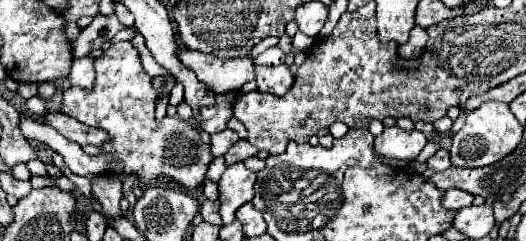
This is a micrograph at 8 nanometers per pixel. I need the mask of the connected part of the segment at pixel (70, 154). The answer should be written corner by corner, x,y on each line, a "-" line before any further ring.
118,42
112,44
108,50
102,52
94,60
96,80
90,92
86,92
80,86
68,86
64,90
62,98
62,114
76,118
78,122
102,128
108,132
108,142
102,144
102,152
98,156
80,154
80,146
66,142
54,128
48,128
40,122
36,122
30,116
20,118
20,130
28,140
38,140
52,148
54,152
62,154
64,164
78,176
86,176
92,180
100,174
134,174
138,176
146,186
166,180
182,190
190,192
196,190
206,176
164,176
164,166
192,166
202,164
208,168
214,160
210,152
210,144
202,140
200,132
192,128
188,120
182,120
180,116
164,116
160,122
154,118
156,110
156,92
150,84
150,76
142,68
142,60
138,50
132,46
132,42

